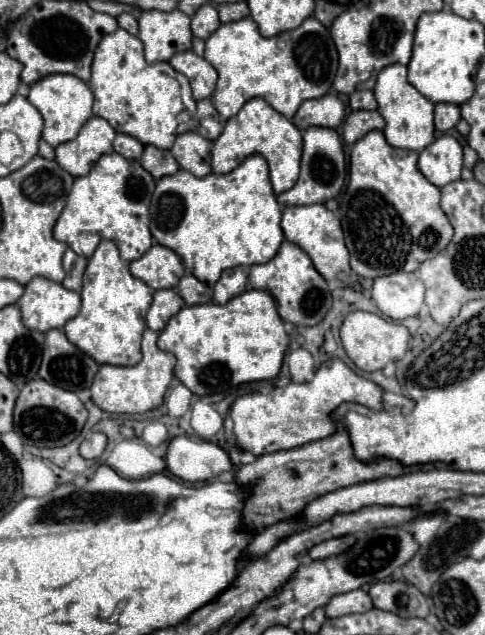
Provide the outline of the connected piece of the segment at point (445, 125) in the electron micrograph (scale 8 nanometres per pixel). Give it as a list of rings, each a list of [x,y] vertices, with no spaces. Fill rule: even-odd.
[[[438,103],[434,109],[434,125],[440,133],[446,133],[450,129],[454,129],[460,121],[460,107],[458,105],[450,105],[450,103]]]

